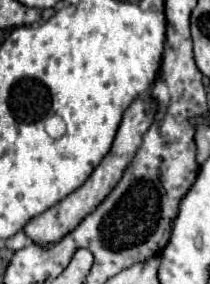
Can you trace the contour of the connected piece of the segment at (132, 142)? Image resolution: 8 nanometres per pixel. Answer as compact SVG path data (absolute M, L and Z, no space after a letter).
M142 94L138 100L132 102L132 106L124 112L124 118L120 122L120 128L118 128L118 134L114 138L114 144L110 148L110 152L104 156L104 160L94 168L94 172L90 174L90 178L78 188L74 190L72 194L68 194L64 200L60 200L56 206L48 208L46 212L42 212L40 216L32 218L22 230L24 234L34 242L34 244L40 244L40 246L54 246L58 244L66 234L70 234L110 192L112 188L116 186L116 182L122 178L122 172L126 170L126 166L130 164L130 160L134 158L136 150L140 148L140 142L142 142L142 136L144 136L144 130L148 130L148 122L152 122L152 114L154 114L156 106L152 106L152 102L148 102L148 94Z

